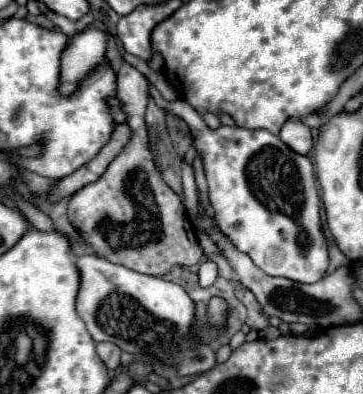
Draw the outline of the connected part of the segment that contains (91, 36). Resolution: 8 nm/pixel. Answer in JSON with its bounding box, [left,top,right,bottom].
[61,27,107,95]

